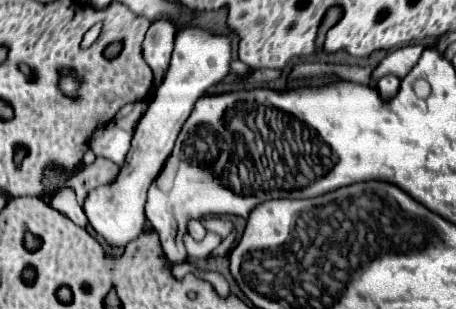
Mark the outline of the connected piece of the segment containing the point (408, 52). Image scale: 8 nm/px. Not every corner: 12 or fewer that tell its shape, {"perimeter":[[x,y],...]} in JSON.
{"perimeter":[[422,45],[392,51],[372,79],[396,73],[400,79],[416,65]]}

